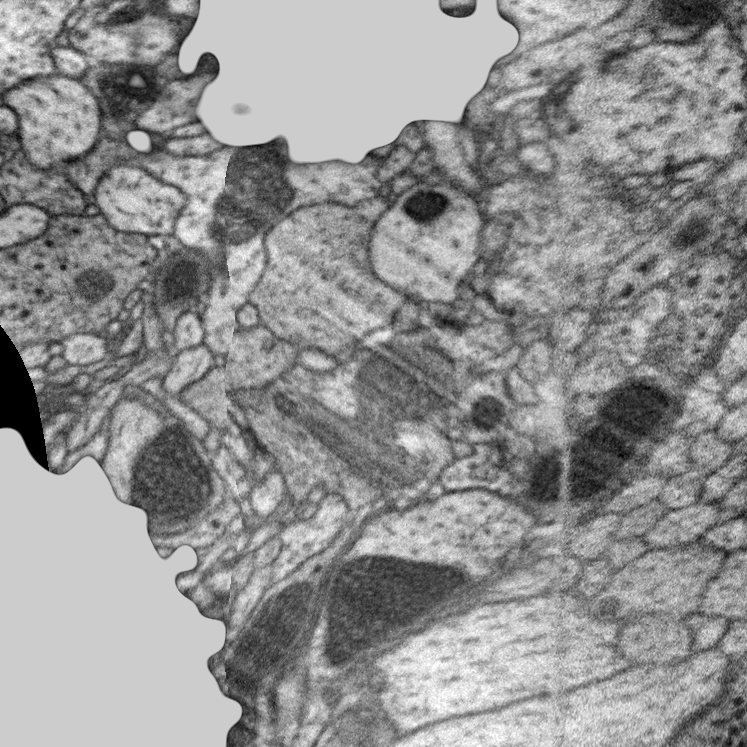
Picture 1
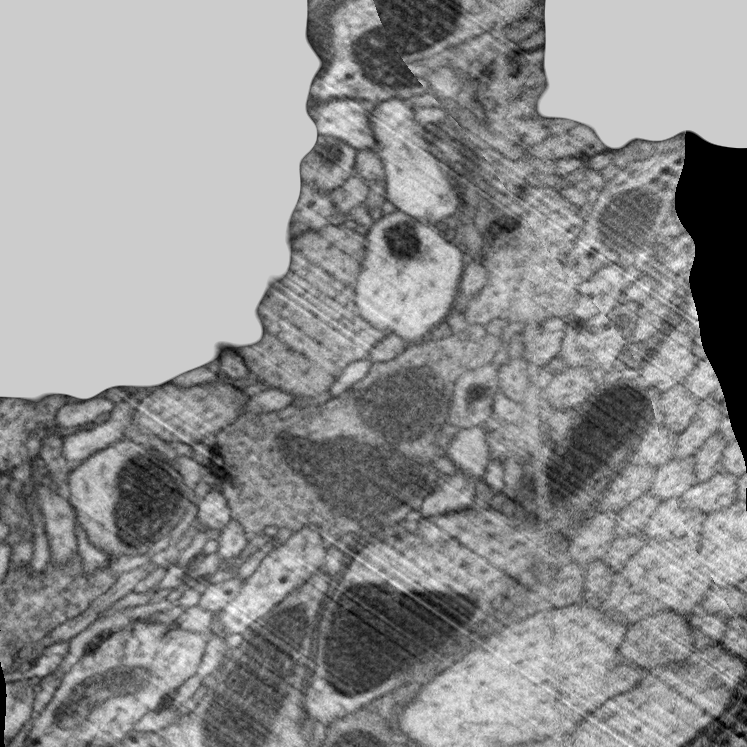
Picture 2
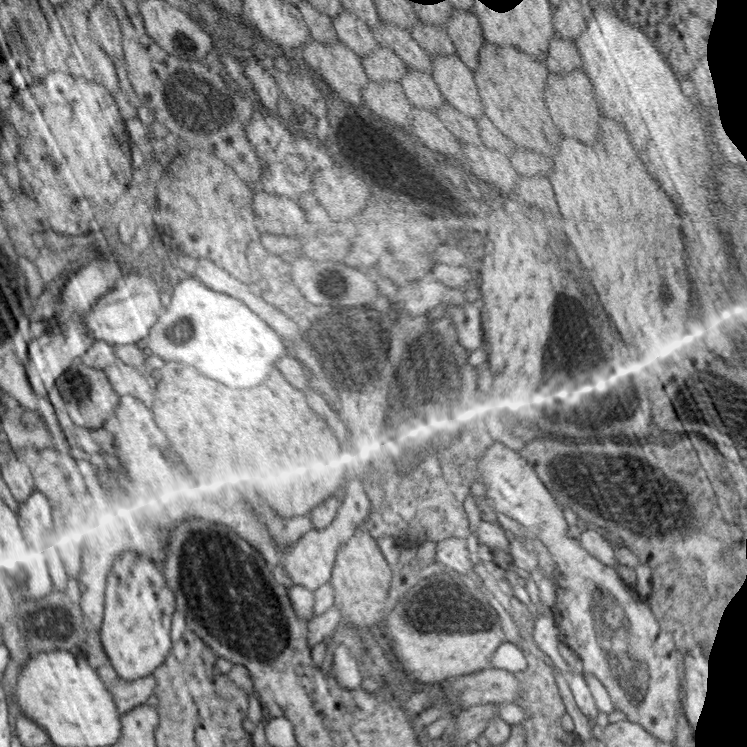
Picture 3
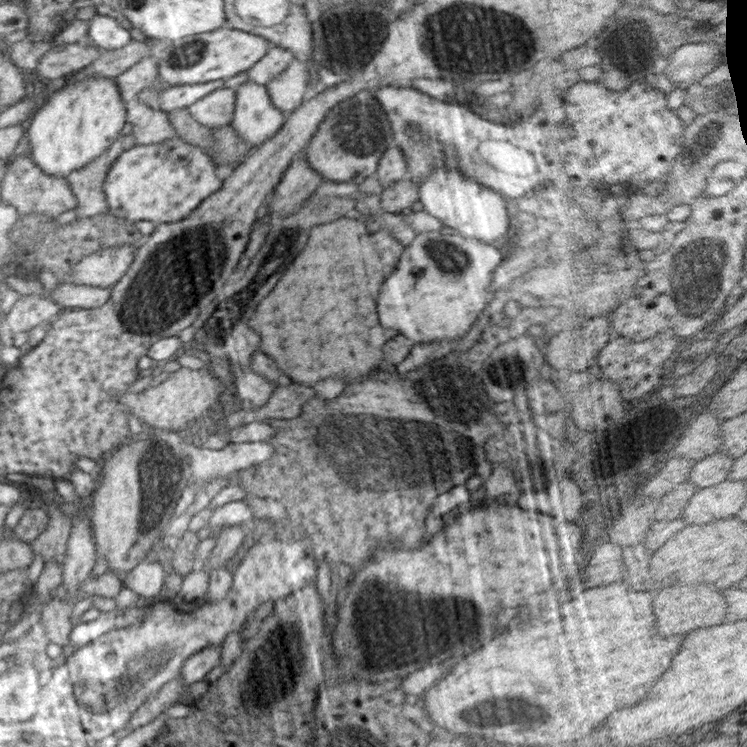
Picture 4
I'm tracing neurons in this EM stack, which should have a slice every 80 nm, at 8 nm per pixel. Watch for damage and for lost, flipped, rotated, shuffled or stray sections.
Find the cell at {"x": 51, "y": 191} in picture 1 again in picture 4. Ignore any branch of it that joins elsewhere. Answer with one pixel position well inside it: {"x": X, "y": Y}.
{"x": 26, "y": 186}

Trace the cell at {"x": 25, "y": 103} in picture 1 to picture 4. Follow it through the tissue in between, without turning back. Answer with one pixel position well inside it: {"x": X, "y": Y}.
{"x": 73, "y": 127}

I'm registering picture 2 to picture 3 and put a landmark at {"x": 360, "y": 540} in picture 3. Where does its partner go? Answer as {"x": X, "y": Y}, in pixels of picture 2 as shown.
{"x": 217, "y": 414}

